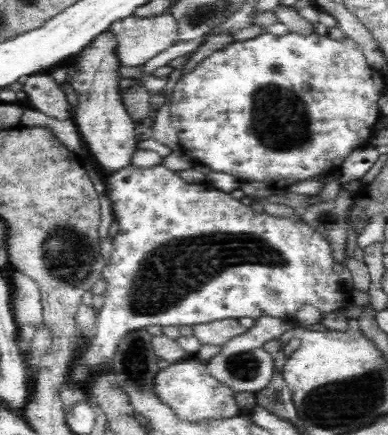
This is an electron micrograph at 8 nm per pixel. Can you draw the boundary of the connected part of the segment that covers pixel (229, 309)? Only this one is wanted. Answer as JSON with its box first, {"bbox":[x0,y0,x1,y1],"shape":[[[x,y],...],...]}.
{"bbox":[71,164,348,384],"shape":[[[159,164],[154,168],[140,168],[139,166],[130,165],[123,168],[120,172],[105,178],[107,200],[111,202],[111,212],[113,212],[113,220],[117,224],[117,234],[112,239],[111,261],[109,265],[105,265],[102,271],[102,278],[106,280],[106,290],[102,294],[104,303],[96,313],[97,315],[97,334],[93,341],[89,343],[89,347],[85,350],[84,357],[77,359],[73,368],[71,368],[71,379],[77,379],[85,384],[85,380],[90,376],[89,372],[93,372],[99,368],[109,368],[111,370],[112,356],[117,355],[119,343],[129,332],[137,331],[145,326],[193,326],[196,324],[210,323],[216,320],[240,319],[244,316],[256,319],[258,316],[267,314],[269,316],[292,320],[294,312],[303,306],[303,304],[312,304],[319,308],[322,313],[335,309],[341,309],[343,304],[348,300],[347,291],[338,287],[338,274],[333,271],[333,259],[329,245],[320,234],[314,232],[304,224],[293,224],[282,218],[275,218],[269,213],[255,213],[250,206],[244,206],[241,200],[233,198],[231,194],[225,194],[221,190],[209,188],[203,184],[188,184],[179,174],[165,168],[163,164]]]}

